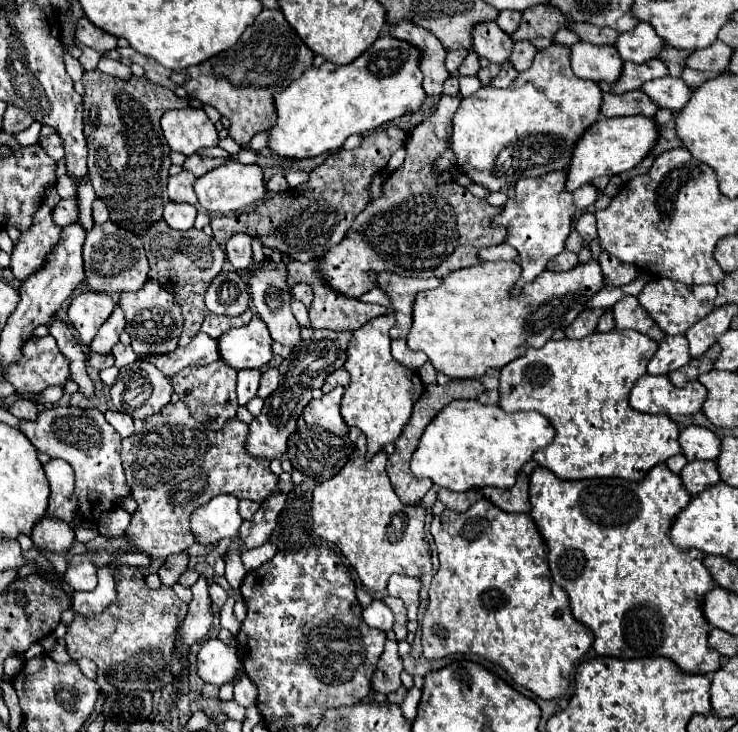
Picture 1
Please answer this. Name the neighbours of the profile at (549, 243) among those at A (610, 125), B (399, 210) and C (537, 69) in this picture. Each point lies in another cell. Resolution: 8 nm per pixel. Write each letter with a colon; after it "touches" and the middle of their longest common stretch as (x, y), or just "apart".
A: touches (572, 190)
B: touches (498, 227)
C: touches (540, 175)

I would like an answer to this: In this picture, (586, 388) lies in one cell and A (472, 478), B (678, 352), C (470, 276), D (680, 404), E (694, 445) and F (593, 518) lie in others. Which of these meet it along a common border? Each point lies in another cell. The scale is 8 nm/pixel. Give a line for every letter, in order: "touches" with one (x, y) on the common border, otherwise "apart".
A: touches (536, 412)
B: touches (651, 358)
C: touches (525, 352)
D: touches (638, 410)
E: touches (678, 441)
F: touches (598, 477)

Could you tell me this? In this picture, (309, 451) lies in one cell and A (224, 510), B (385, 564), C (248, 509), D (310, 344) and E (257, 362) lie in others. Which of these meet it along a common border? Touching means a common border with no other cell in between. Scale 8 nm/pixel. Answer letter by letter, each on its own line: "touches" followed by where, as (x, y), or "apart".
A: apart
B: touches (340, 469)
C: apart
D: touches (295, 427)
E: apart

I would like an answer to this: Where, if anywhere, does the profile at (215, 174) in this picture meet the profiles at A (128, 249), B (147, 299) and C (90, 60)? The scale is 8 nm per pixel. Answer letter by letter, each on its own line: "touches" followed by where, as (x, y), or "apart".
A: apart
B: apart
C: apart

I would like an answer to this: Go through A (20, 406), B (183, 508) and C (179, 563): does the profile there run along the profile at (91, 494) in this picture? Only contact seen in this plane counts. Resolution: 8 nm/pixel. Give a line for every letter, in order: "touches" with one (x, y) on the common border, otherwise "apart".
A: touches (31, 420)
B: touches (123, 468)
C: apart

